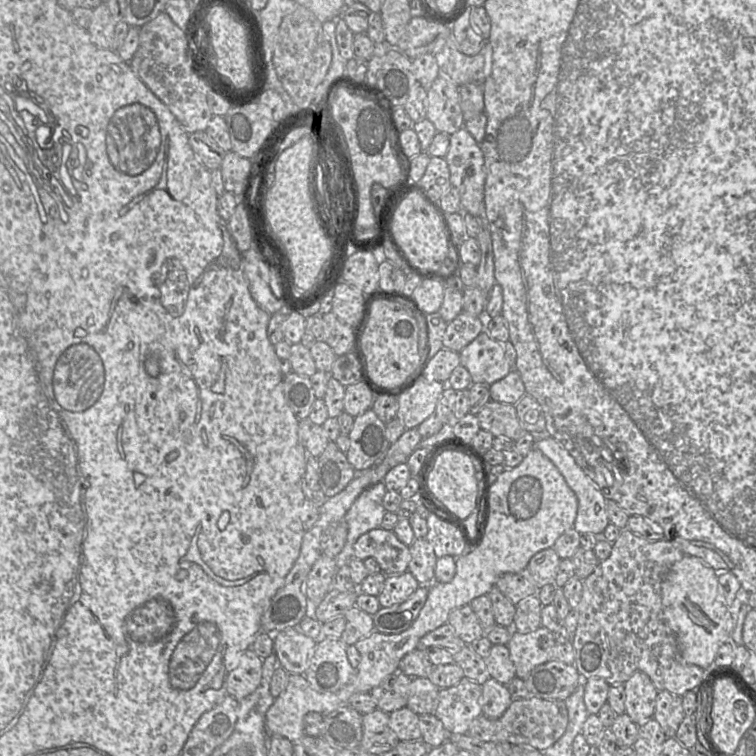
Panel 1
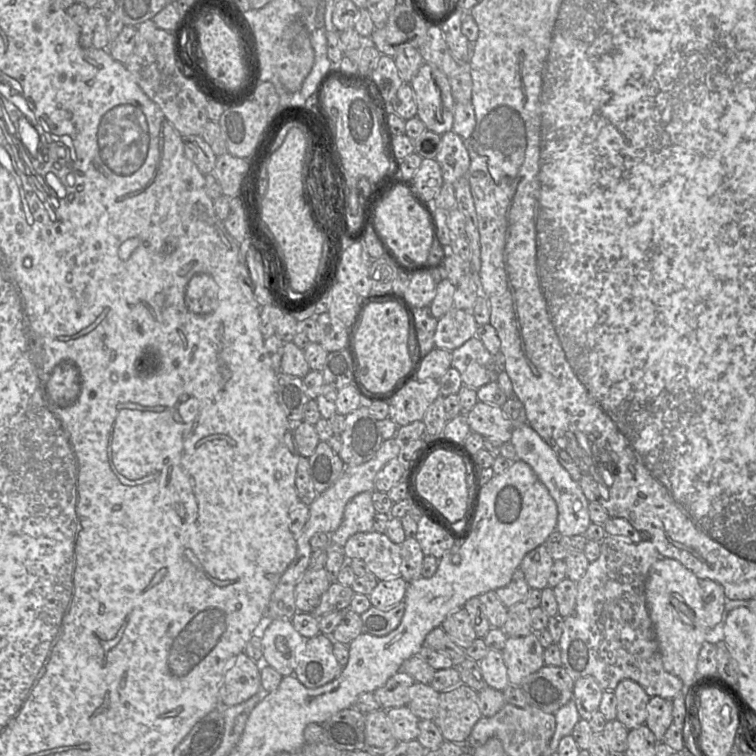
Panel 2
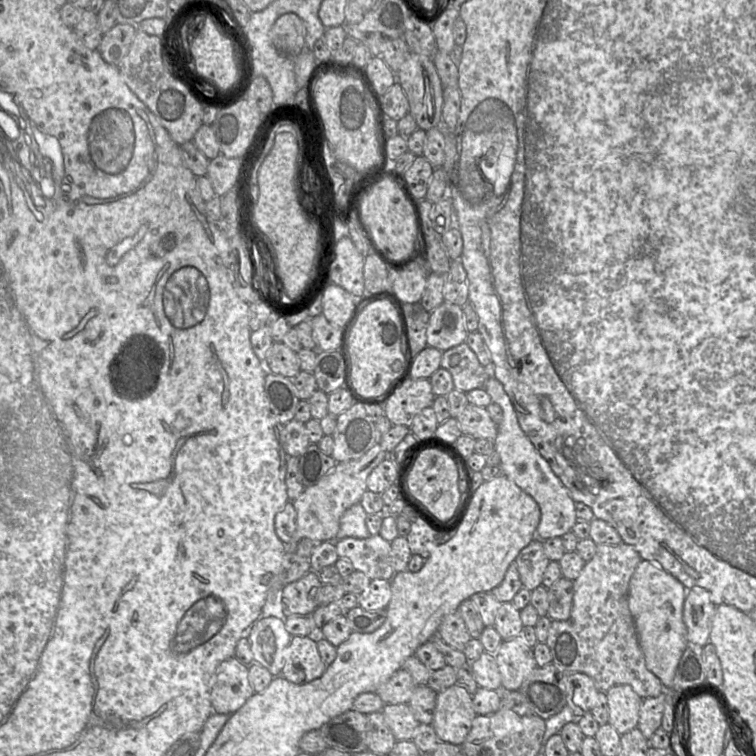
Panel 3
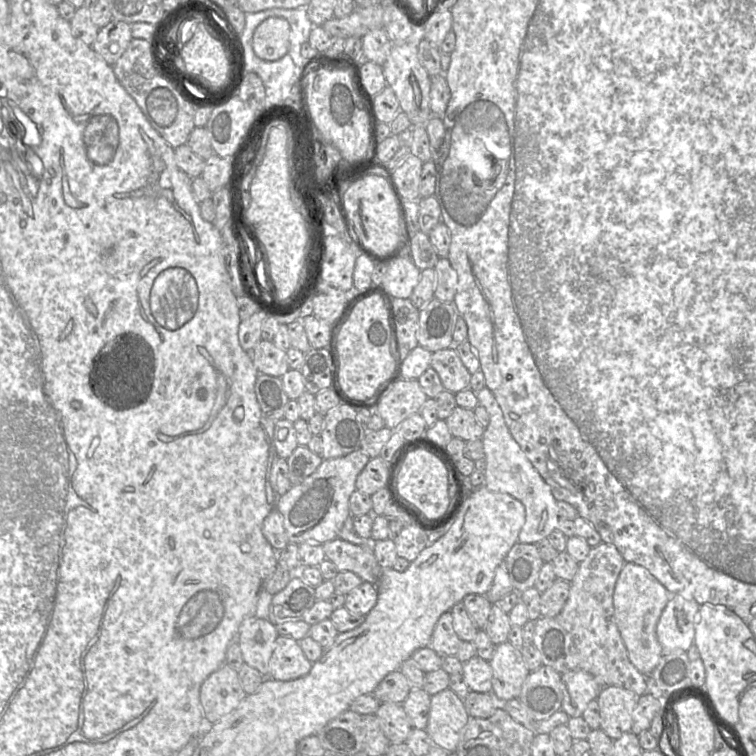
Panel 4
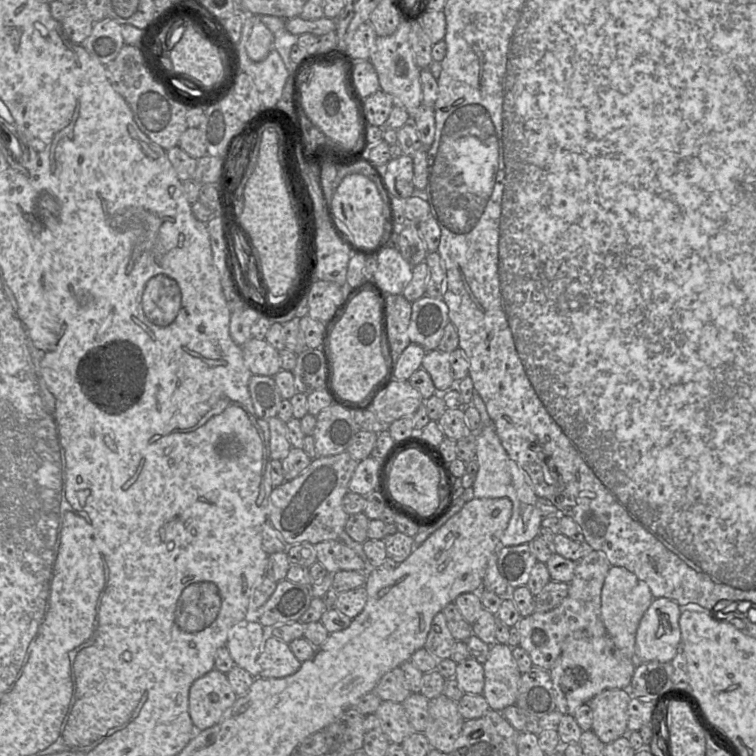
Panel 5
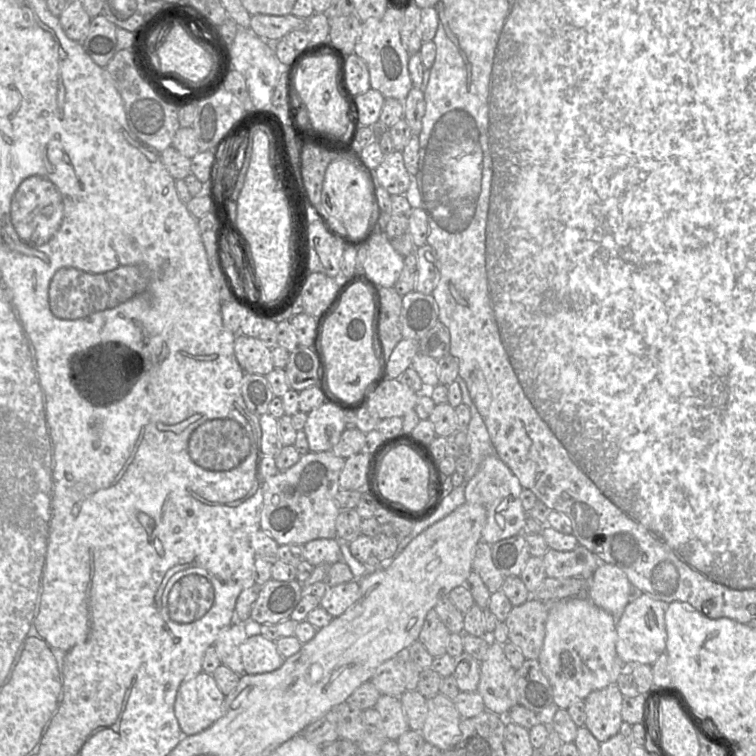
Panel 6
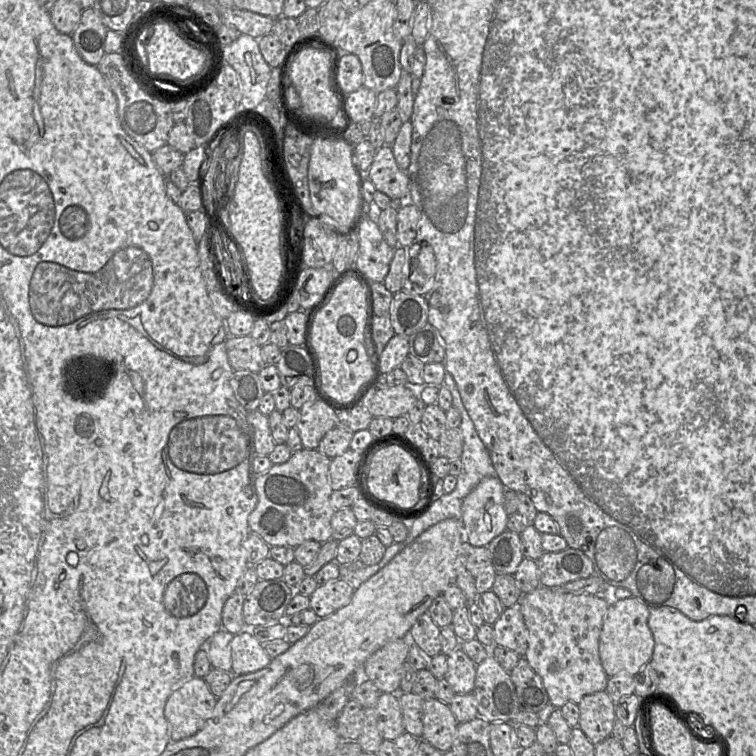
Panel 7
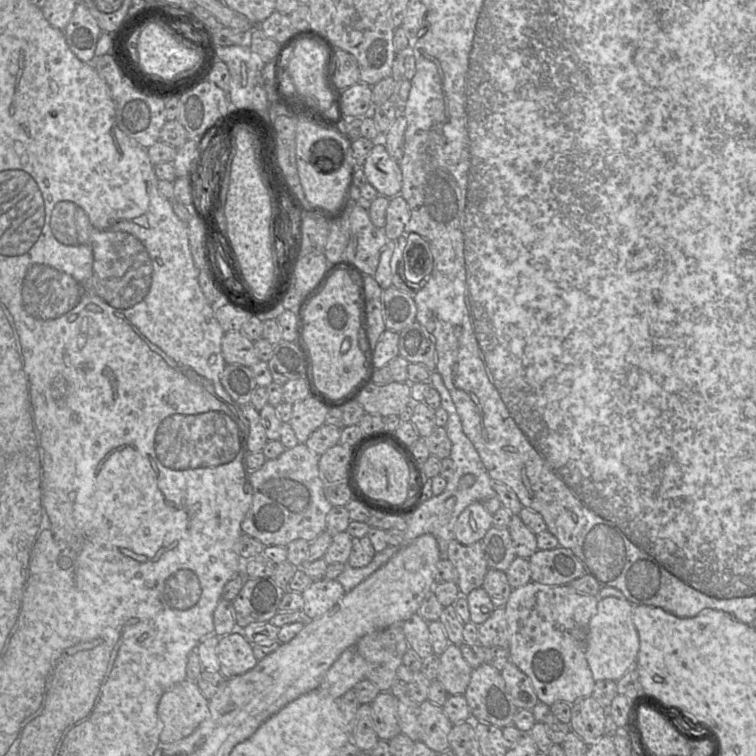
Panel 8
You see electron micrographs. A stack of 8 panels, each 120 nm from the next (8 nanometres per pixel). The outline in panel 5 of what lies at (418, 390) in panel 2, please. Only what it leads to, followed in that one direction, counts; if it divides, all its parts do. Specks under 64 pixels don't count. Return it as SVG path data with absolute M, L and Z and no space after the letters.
M394 380L378 395L371 411L388 426L403 417L411 417L424 401L408 380Z

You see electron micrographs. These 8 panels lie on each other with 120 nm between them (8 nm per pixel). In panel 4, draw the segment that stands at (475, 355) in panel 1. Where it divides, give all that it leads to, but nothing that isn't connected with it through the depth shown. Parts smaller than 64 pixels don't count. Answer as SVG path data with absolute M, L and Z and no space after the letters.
M455 347L432 353L430 367L438 373L444 390L456 394L469 388L472 374L462 363Z

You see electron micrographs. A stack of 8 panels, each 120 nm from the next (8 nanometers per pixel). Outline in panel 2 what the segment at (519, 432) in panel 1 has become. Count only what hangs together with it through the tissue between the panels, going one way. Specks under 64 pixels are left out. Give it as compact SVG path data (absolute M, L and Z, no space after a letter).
M478 401L466 418L471 431L482 435L484 439L510 442L514 426L501 407Z

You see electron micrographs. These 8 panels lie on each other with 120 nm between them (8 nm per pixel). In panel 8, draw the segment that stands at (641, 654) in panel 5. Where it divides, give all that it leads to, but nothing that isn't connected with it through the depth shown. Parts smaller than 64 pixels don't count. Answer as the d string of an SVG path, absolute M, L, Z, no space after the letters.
M600 598L597 612L589 622L586 659L595 681L618 681L634 669L639 652L639 637L632 618L633 604L627 599Z

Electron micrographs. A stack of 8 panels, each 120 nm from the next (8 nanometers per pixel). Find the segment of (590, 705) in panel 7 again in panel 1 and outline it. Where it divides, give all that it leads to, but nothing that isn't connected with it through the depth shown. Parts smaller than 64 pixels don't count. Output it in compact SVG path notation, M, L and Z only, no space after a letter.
M634 672L623 684L625 690L625 713L637 725L653 718L658 690L647 674Z

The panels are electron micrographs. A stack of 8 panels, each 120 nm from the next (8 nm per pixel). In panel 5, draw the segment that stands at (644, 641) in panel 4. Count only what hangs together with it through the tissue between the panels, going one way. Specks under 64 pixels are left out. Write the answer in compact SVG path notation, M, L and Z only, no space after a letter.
M610 567L601 591L601 618L614 645L630 659L634 658L637 628L653 599L648 585L635 574L622 567Z

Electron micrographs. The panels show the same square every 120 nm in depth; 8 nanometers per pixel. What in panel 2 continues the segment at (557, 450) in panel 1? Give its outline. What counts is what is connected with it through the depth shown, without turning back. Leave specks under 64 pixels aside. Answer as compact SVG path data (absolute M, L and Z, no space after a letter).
M528 423L514 426L510 443L514 446L518 459L532 468L555 500L558 509L556 531L570 537L584 534L592 523L588 510L590 502L585 497L579 484L560 464L552 447Z

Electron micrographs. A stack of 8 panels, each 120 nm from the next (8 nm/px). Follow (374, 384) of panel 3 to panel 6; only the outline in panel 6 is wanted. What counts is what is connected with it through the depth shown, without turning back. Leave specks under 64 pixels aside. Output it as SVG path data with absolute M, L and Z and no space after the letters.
M362 283L352 285L343 295L338 307L326 319L322 328L321 347L324 354L329 389L346 401L357 401L380 371L376 348L372 340L372 323L376 313L369 289Z

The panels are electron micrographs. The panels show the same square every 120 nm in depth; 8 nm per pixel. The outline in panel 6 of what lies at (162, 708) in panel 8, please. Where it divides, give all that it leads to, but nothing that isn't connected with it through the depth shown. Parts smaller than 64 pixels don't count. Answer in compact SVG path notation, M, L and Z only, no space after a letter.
M203 671L183 682L177 692L174 712L183 736L210 727L224 713L225 695L211 674Z

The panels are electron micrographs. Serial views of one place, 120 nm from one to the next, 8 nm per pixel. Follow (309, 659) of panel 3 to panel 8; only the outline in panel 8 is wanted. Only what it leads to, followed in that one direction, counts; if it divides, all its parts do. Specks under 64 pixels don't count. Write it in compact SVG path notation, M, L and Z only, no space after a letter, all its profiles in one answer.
M241 630L219 637L217 656L219 672L226 678L243 674L252 669L258 660L255 658L252 645Z

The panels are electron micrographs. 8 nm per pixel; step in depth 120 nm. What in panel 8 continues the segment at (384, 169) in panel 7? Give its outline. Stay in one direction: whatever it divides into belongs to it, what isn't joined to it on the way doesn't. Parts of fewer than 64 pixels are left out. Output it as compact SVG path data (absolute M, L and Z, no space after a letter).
M382 137L375 142L363 165L368 182L379 195L392 198L400 194L402 175L398 161L387 152Z

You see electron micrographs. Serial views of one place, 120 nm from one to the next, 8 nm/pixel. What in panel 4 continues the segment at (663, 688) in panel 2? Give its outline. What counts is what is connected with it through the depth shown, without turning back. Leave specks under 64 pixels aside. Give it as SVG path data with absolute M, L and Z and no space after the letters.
M602 542L591 547L569 582L569 596L562 611L554 617L540 617L535 621L532 645L540 652L542 664L560 674L584 670L602 687L619 686L640 697L647 693L647 677L629 660L614 618L613 593L625 563L612 544Z

